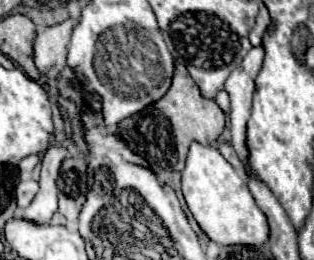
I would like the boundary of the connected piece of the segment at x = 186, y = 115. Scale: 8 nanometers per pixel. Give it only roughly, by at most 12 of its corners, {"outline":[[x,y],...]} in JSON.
{"outline":[[185,65],[163,99],[115,135],[155,173],[183,171],[189,145],[211,145],[225,113]]}

